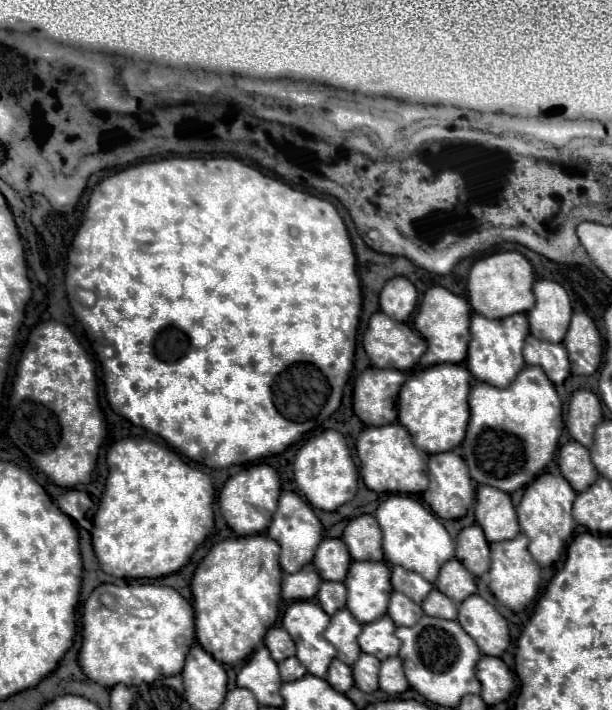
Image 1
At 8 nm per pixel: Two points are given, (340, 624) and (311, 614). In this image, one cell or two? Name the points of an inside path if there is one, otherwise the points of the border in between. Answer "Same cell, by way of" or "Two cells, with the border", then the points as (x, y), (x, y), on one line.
Two cells, with the border (331, 617), (324, 635), (331, 644), (335, 645), (337, 657)

